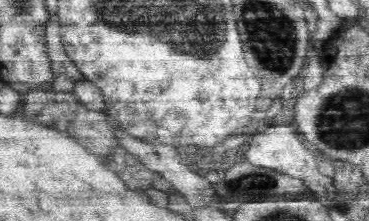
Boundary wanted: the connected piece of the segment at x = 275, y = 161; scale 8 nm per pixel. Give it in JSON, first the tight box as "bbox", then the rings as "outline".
{"bbox":[244,121,335,205],"outline":[[[279,121],[279,127],[265,124],[262,129],[267,131],[259,131],[249,136],[248,149],[244,153],[246,161],[250,161],[255,165],[276,169],[284,174],[300,179],[306,188],[318,193],[319,201],[325,205],[332,205],[335,202],[335,189],[332,185],[332,179],[321,174],[318,168],[319,159],[313,155],[311,149],[307,149],[307,145],[299,139],[299,135],[295,133],[295,129],[283,125]]]}

